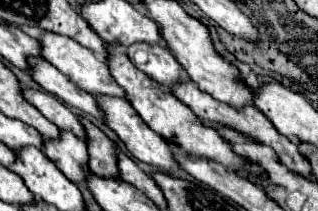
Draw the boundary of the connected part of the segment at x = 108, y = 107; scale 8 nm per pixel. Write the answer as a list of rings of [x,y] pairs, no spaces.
[[[95,93],[93,97],[95,97],[95,101],[97,101],[97,107],[99,107],[101,113],[103,113],[105,125],[117,133],[117,137],[125,143],[127,151],[129,151],[135,159],[139,159],[139,161],[143,161],[143,163],[147,163],[147,165],[153,165],[153,167],[157,167],[157,169],[161,169],[161,171],[175,171],[175,169],[179,169],[177,161],[173,161],[171,145],[169,145],[163,137],[159,137],[157,133],[153,133],[153,131],[141,121],[139,115],[135,113],[135,109],[133,109],[125,99],[121,99],[121,97],[105,97],[105,95],[97,95],[97,93]]]

